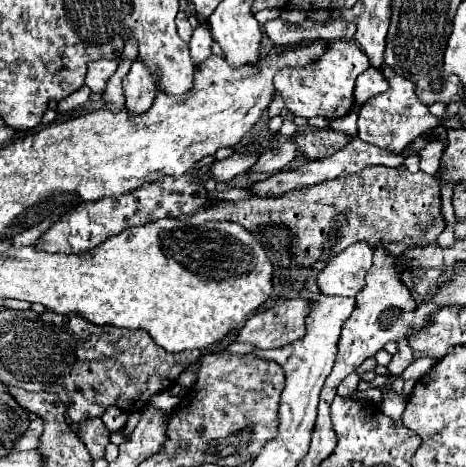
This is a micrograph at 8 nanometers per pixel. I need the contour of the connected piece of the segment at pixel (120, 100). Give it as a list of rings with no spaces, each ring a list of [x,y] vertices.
[[[123,61],[119,63],[115,75],[109,79],[109,85],[103,93],[103,99],[107,103],[107,107],[111,107],[111,111],[117,111],[125,105],[125,97],[123,97],[123,87],[121,87],[121,81],[123,77],[129,73],[129,67],[131,67],[131,61]]]

